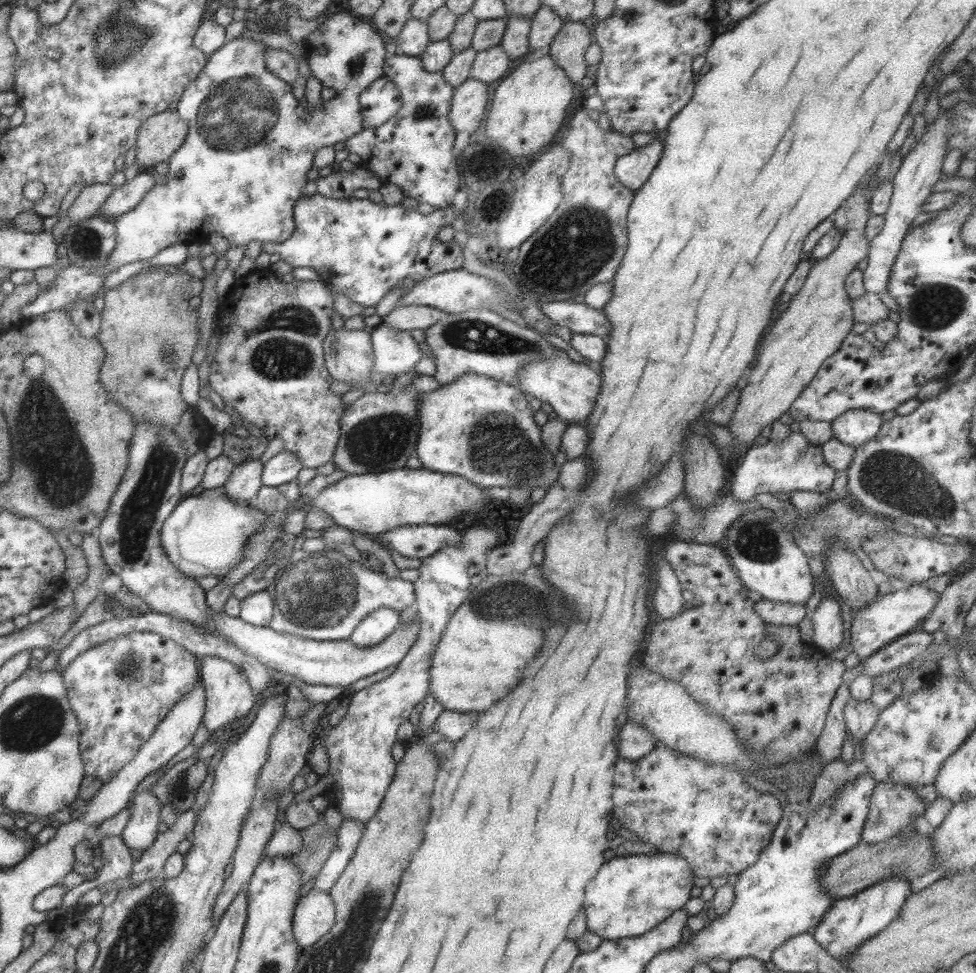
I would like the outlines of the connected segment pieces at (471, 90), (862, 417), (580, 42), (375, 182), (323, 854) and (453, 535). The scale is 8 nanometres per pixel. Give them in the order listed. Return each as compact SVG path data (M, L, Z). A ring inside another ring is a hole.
M470 77L454 88L448 120L456 133L477 130L485 116L487 85Z
M851 409L842 412L830 422L832 436L843 444L859 446L872 439L879 430L881 415L863 409Z
M565 21L550 42L548 54L562 68L562 72L578 85L585 77L586 48L591 44L591 34L583 21Z
M357 165L350 172L340 169L338 172L331 171L327 176L317 177L315 184L316 192L321 196L341 200L351 197L357 188L365 188L367 191L378 190L382 182L370 170Z
M325 826L325 832L299 832L301 836L301 852L289 854L300 872L302 884L315 878L329 853L335 848L335 836Z
M418 524L390 528L379 533L379 543L407 558L431 556L439 547L460 543L460 531L453 526Z

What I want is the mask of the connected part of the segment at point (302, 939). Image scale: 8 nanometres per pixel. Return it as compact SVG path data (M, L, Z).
M313 888L299 897L292 918L292 933L300 948L311 946L333 926L335 907L328 893Z

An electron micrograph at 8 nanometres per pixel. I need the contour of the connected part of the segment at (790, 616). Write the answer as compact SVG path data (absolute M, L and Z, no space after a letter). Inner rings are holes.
M760 599L754 603L754 609L763 622L773 625L798 626L805 617L811 616L804 603L777 603Z

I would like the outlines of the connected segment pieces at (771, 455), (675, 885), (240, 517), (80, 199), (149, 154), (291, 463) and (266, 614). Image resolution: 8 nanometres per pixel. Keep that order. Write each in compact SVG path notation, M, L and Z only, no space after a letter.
M790 432L783 440L751 445L741 464L734 469L729 484L730 495L739 502L750 502L757 494L789 494L795 490L823 492L829 490L836 472L823 462L819 445L810 443L800 432Z
M657 851L650 856L641 853L615 855L603 862L595 878L585 886L586 931L599 935L603 940L641 936L673 911L681 909L695 894L692 880L689 865L676 854Z
M223 485L214 489L203 489L197 495L185 495L163 521L160 530L163 552L173 567L188 578L194 580L203 576L221 578L243 561L243 553L245 553L249 537L255 534L256 530L262 529L266 517L266 513L257 510L245 501L229 499Z
M91 183L84 185L78 196L73 200L71 206L67 210L66 216L59 219L51 228L50 233L56 240L57 244L63 242L64 232L69 226L77 224L81 220L98 215L101 205L109 198L114 186L109 183Z
M165 110L149 116L137 131L135 163L140 170L148 171L159 162L168 161L181 147L188 125L175 111Z
M282 450L262 464L261 482L263 486L276 487L289 482L302 468L299 459L292 453Z
M265 589L240 601L238 618L252 626L267 627L274 614L273 600Z

